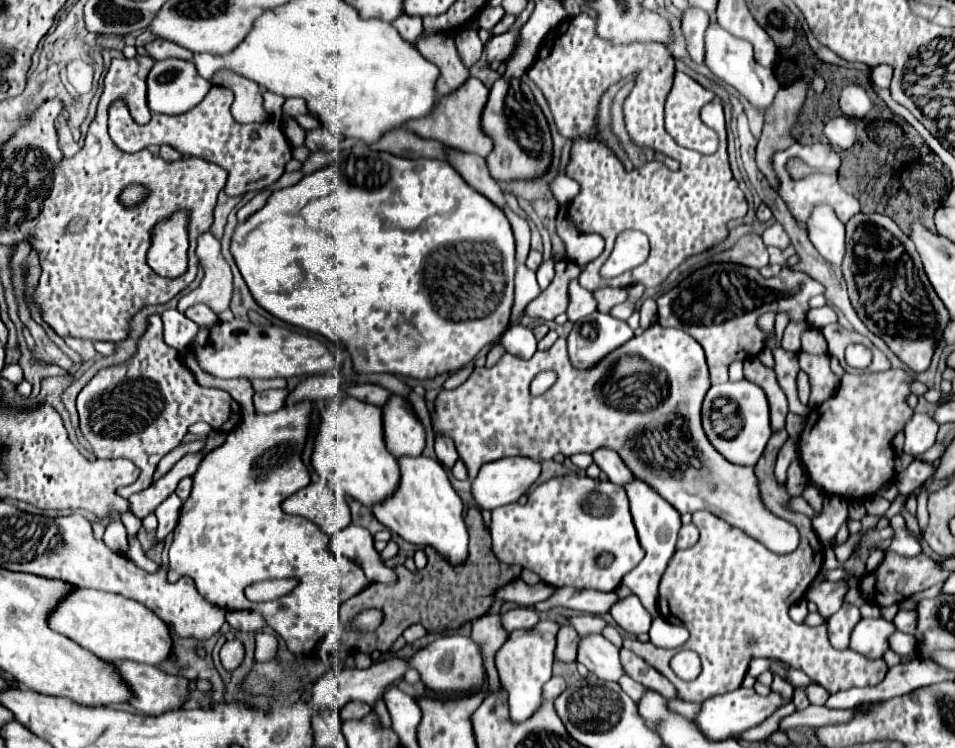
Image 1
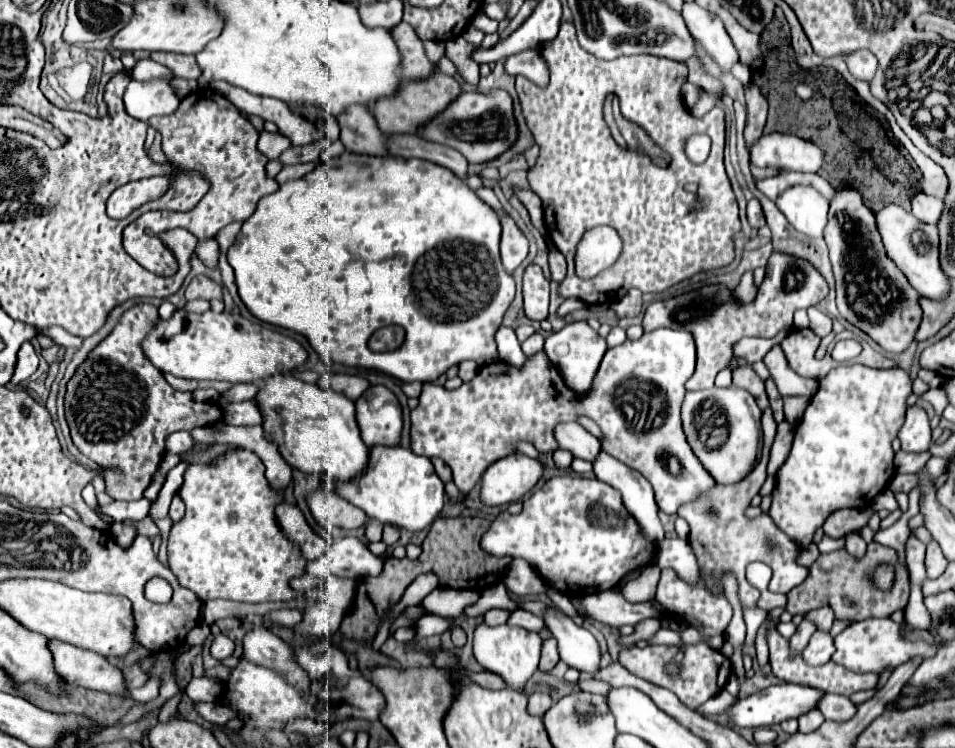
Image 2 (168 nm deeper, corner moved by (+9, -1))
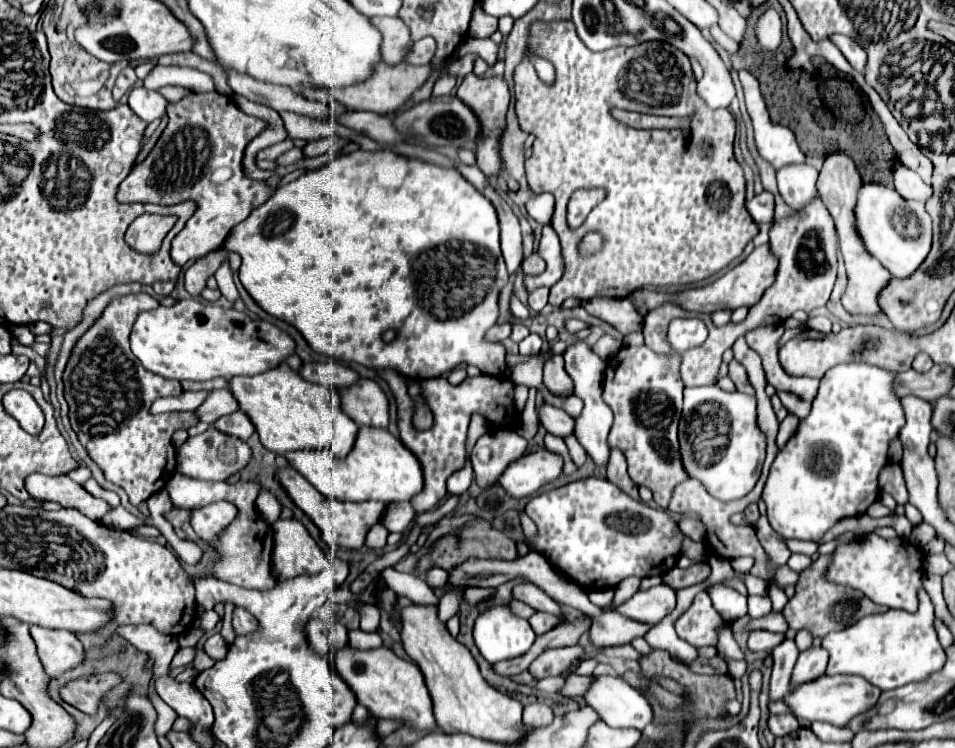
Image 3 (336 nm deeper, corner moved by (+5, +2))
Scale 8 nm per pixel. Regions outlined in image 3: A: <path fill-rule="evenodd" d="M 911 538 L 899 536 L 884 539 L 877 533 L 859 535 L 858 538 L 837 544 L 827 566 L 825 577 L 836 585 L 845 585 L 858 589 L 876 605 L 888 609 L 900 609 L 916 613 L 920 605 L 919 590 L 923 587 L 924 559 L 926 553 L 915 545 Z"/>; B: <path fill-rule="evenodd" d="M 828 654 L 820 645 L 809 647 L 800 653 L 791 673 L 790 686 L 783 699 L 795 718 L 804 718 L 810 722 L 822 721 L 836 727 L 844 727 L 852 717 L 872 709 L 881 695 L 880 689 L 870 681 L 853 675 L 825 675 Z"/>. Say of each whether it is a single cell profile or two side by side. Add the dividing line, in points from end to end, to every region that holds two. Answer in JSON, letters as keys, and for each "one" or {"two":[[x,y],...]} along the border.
{"A":"one","B":{"two":[[824,675],[822,674],[812,680],[804,681],[792,688]]}}

